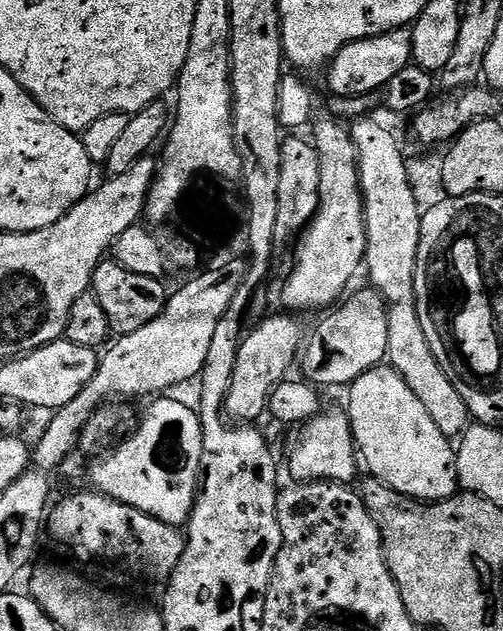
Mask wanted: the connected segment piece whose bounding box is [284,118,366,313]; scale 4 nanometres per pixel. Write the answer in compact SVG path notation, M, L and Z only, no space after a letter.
M327 119L315 121L314 143L322 170L320 205L299 237L296 265L284 284L284 304L288 307L285 309L297 313L308 312L311 308L331 309L349 291L348 283L352 275L361 271L366 250L364 199L360 193L360 175L356 166L356 143L352 141L351 131L340 125L343 123Z

